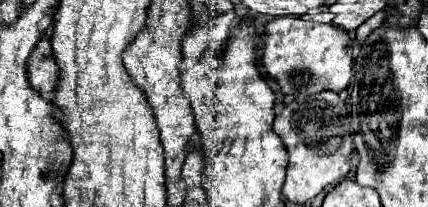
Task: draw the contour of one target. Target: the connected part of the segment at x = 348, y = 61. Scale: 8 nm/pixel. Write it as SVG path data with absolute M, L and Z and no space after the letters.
M297 16L273 18L265 24L265 42L261 62L267 76L271 76L283 94L309 96L323 90L341 92L349 86L353 76L351 40L347 32L333 24L315 24Z

